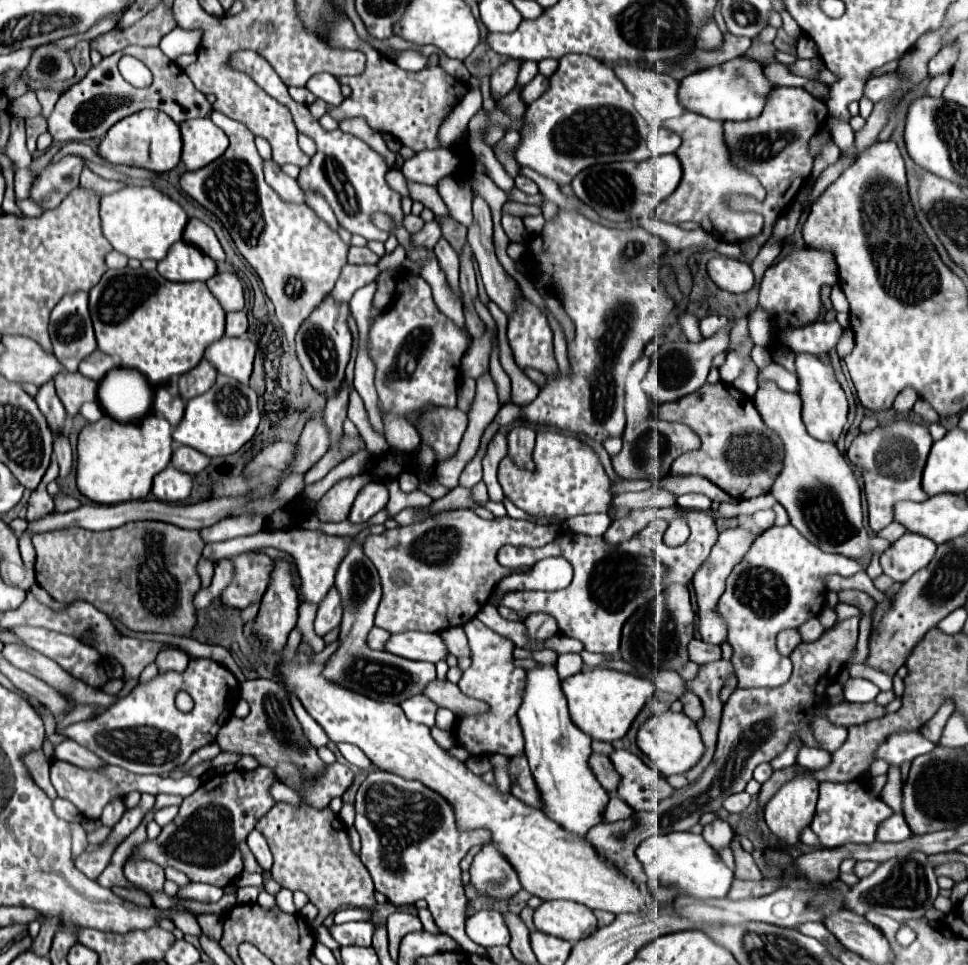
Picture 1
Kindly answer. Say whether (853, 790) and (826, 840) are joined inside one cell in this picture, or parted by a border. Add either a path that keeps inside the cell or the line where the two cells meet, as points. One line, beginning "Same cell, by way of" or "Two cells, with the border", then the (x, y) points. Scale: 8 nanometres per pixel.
Same cell, by way of (846, 804), (836, 813), (827, 841)

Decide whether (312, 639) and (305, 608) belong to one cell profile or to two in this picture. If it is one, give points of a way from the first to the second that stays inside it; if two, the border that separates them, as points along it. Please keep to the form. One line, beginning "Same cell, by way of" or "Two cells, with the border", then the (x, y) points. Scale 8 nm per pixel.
Same cell, by way of (305, 624)

